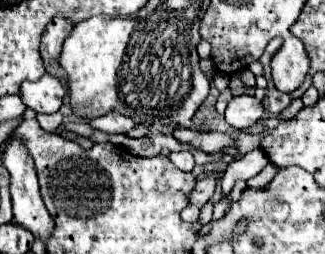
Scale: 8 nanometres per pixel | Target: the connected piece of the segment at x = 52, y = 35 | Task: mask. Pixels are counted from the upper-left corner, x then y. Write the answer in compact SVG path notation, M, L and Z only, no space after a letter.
M54 16L52 22L46 26L44 34L42 34L42 44L40 44L40 54L44 58L46 64L46 72L50 72L52 76L58 76L62 80L62 84L66 86L66 78L64 78L64 70L60 70L56 58L62 50L62 42L70 36L72 28L76 24L64 16Z

